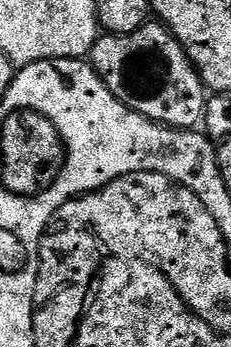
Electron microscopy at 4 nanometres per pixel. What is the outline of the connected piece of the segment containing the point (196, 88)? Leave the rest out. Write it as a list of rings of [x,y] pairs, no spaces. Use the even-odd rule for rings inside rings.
[[[147,21],[136,33],[127,35],[99,34],[88,62],[128,109],[166,127],[194,129],[203,122],[207,89],[180,41],[163,23]]]

